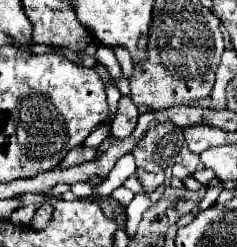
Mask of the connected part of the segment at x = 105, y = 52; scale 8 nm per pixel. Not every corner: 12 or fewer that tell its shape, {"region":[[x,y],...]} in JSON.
{"region":[[98,40],[96,60],[108,68],[114,78],[122,76],[114,52]]}

